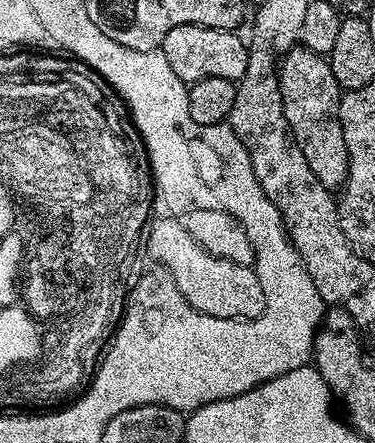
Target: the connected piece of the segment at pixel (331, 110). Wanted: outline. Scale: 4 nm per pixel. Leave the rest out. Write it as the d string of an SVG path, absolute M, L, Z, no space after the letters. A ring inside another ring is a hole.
M295 46L279 59L278 81L284 118L300 154L304 154L304 162L308 162L312 174L320 178L320 186L331 190L341 189L348 178L350 165L340 122L340 102L344 89L336 82L336 74L332 74L329 59L307 48Z

